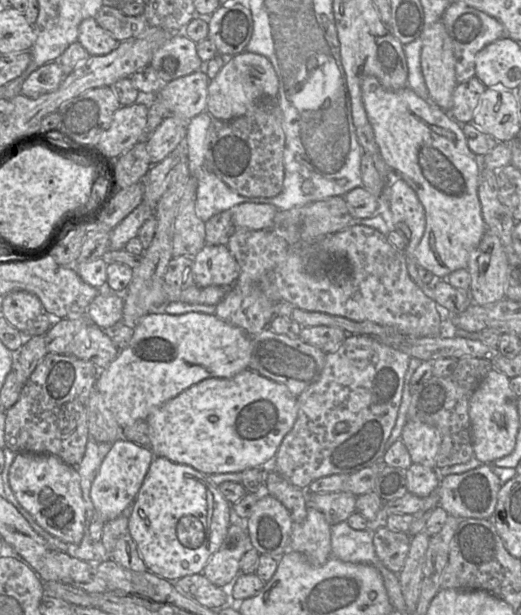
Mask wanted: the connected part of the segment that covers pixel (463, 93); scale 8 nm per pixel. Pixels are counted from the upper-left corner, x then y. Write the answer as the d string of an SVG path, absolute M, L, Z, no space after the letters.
M475 76L457 84L452 95L452 106L448 114L459 124L472 121L480 96L487 87Z

